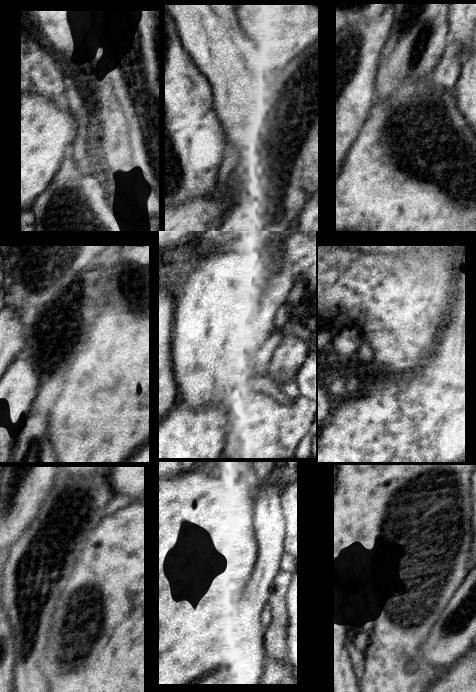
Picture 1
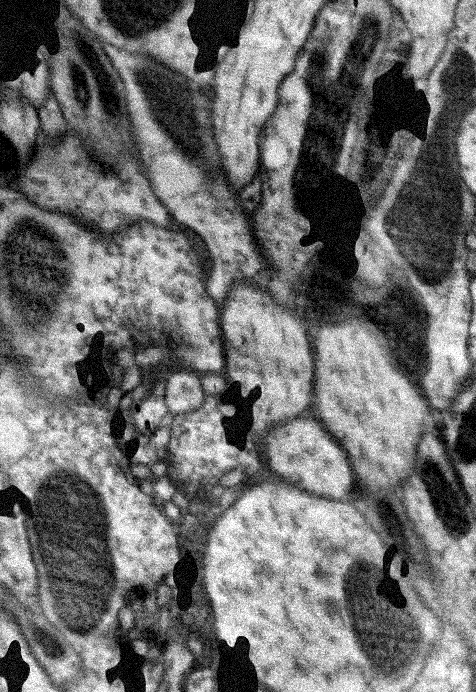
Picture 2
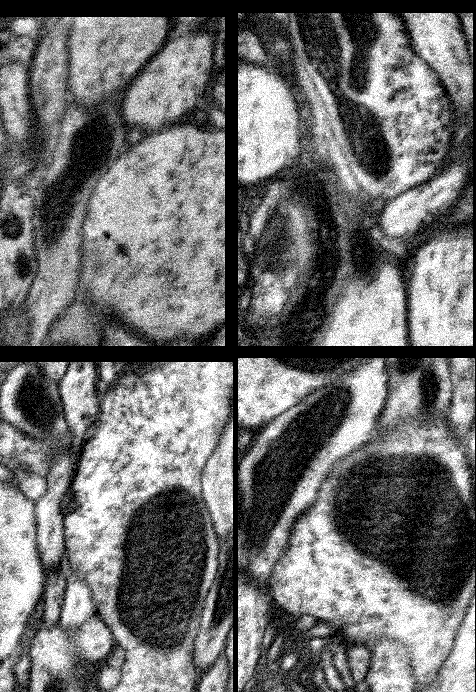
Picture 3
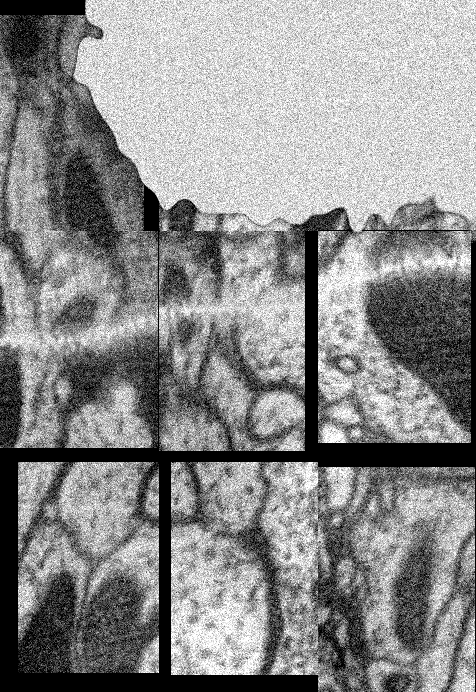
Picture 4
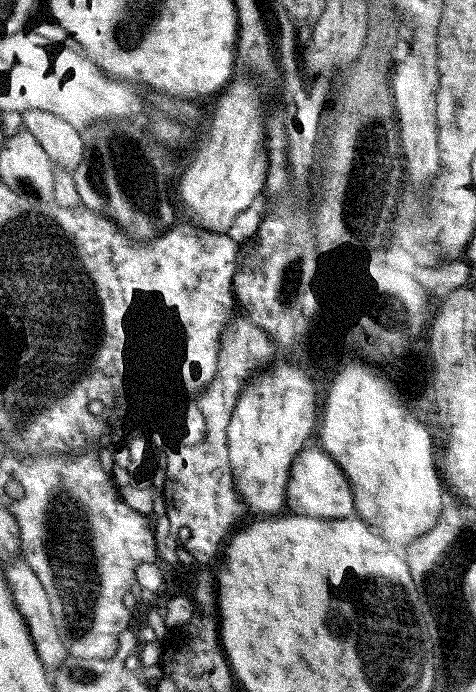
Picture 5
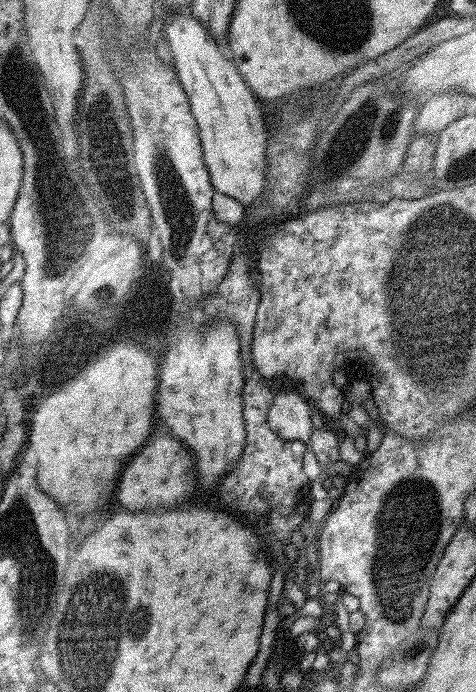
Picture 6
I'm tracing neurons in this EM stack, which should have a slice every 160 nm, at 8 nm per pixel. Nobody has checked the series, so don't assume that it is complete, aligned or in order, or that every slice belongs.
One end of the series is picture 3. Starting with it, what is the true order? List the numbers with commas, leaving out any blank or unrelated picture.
3, 1, 2, 6, 5, 4

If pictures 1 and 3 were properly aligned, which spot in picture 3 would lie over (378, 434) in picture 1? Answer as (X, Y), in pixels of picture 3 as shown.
(143, 441)

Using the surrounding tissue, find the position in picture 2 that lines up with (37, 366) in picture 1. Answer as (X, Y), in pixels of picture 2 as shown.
(423, 348)

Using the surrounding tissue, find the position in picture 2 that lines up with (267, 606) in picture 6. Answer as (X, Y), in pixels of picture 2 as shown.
(213, 600)

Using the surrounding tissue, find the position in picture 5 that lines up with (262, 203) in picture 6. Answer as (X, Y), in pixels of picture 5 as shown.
(208, 208)

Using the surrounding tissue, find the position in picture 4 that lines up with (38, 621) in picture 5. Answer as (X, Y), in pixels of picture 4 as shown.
(449, 620)

